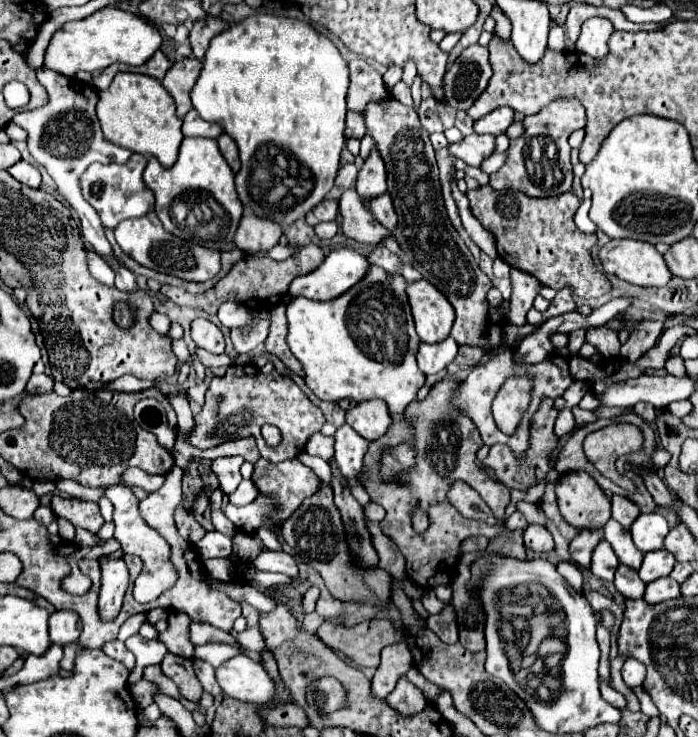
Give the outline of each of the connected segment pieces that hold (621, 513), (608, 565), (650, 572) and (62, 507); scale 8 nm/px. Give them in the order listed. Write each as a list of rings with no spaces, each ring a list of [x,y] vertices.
[[[618,495],[612,497],[612,517],[614,517],[622,527],[628,529],[628,527],[636,521],[638,515],[640,515],[640,511],[638,511],[638,507],[636,507],[632,501],[628,501],[626,497],[618,497]]]
[[[602,539],[600,545],[594,549],[592,555],[592,563],[590,563],[590,571],[600,577],[602,581],[612,581],[614,579],[614,571],[620,565],[616,553],[612,551],[612,547]]]
[[[658,549],[658,551],[650,551],[644,555],[644,563],[638,569],[638,575],[644,583],[650,583],[658,577],[670,575],[672,567],[674,567],[674,555],[668,553],[666,549]]]
[[[52,497],[50,509],[58,517],[68,519],[76,529],[86,529],[90,533],[98,533],[104,525],[98,503],[72,499],[72,497]]]

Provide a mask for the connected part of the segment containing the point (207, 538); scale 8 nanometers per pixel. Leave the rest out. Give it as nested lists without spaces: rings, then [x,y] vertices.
[[[208,531],[200,541],[194,543],[194,549],[198,551],[198,557],[202,561],[212,557],[228,557],[234,545],[234,537],[224,535],[220,531]]]

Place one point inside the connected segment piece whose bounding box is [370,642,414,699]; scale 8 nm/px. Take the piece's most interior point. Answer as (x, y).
(393, 657)

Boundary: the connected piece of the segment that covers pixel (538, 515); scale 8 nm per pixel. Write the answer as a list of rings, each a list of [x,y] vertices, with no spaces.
[[[518,501],[518,503],[516,503],[516,511],[520,511],[520,513],[526,517],[528,523],[540,523],[540,525],[544,525],[544,521],[546,521],[542,509],[540,509],[538,505],[534,505],[534,503]]]

